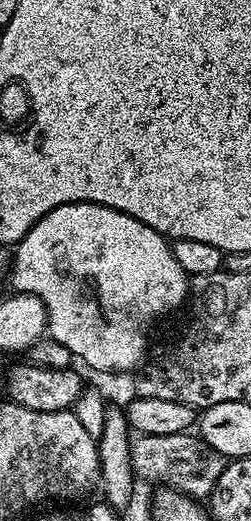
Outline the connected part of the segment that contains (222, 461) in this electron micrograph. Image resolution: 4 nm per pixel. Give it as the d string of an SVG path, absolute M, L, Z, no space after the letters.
M194 433L181 435L138 435L130 444L130 464L139 480L147 479L154 485L165 485L169 490L191 496L199 501L209 496L210 490L220 481L228 460L216 453L212 445Z

